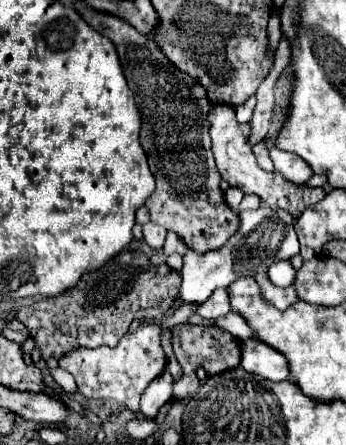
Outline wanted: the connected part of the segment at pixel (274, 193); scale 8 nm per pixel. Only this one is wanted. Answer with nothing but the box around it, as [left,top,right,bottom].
[207,105,319,217]

